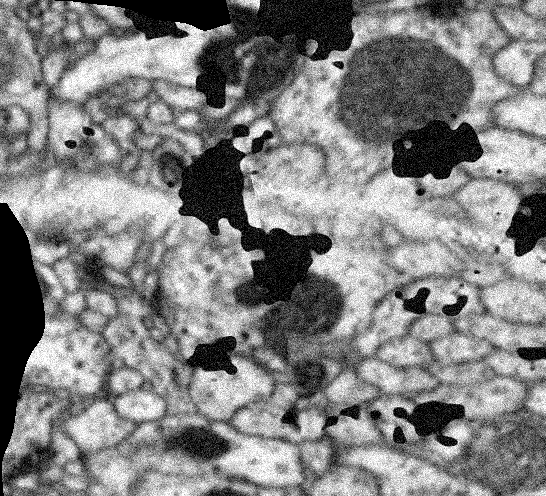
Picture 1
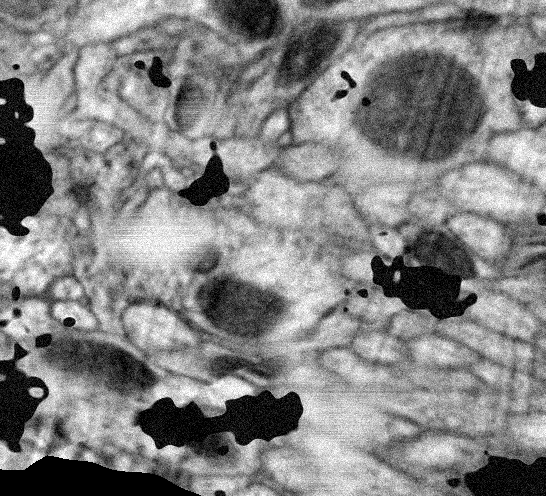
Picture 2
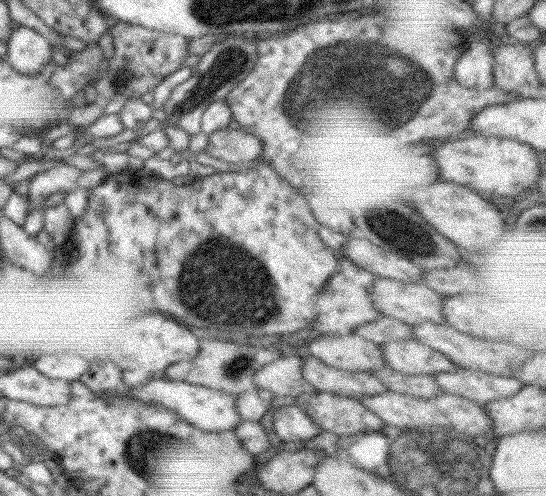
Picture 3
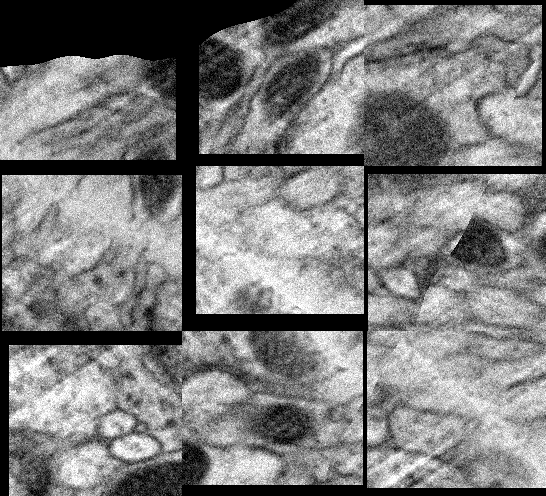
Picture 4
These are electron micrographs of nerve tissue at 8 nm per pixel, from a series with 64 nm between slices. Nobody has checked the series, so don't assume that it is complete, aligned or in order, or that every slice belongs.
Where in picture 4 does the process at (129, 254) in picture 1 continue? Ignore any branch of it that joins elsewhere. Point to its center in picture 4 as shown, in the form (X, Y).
(98, 305)

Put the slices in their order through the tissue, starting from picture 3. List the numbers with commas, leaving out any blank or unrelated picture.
3, 1, 2, 4

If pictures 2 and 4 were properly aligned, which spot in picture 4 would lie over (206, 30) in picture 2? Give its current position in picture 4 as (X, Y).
(150, 102)

